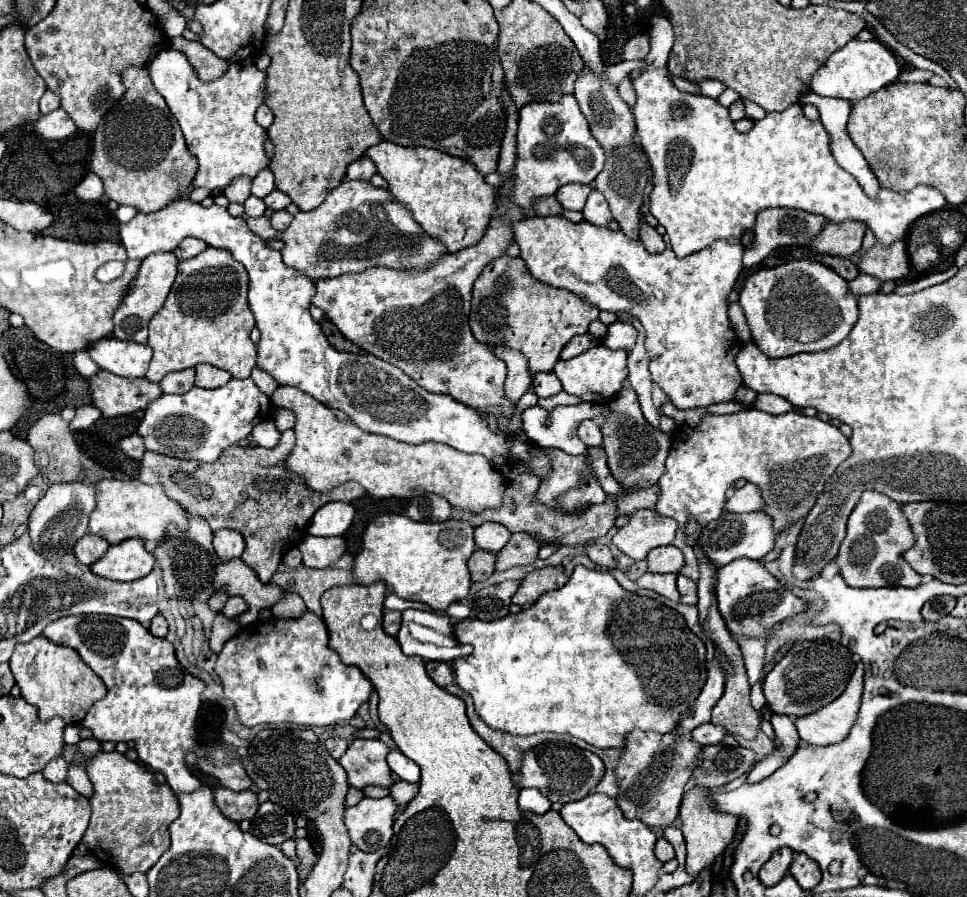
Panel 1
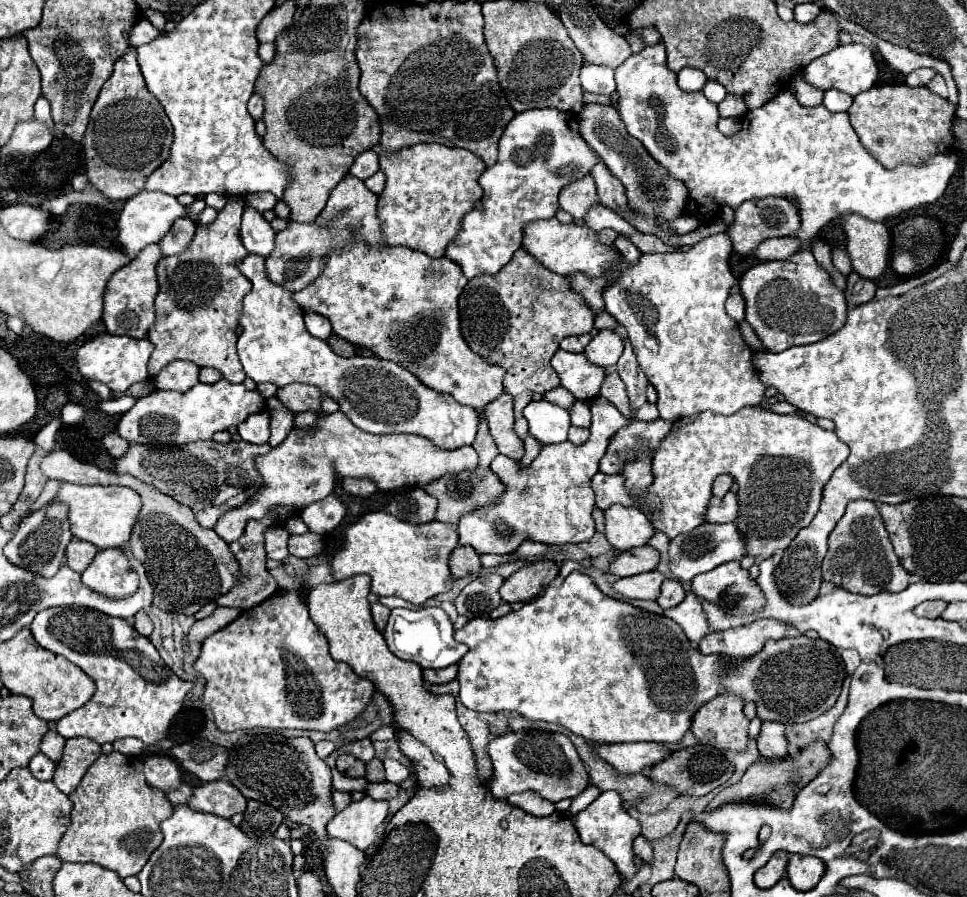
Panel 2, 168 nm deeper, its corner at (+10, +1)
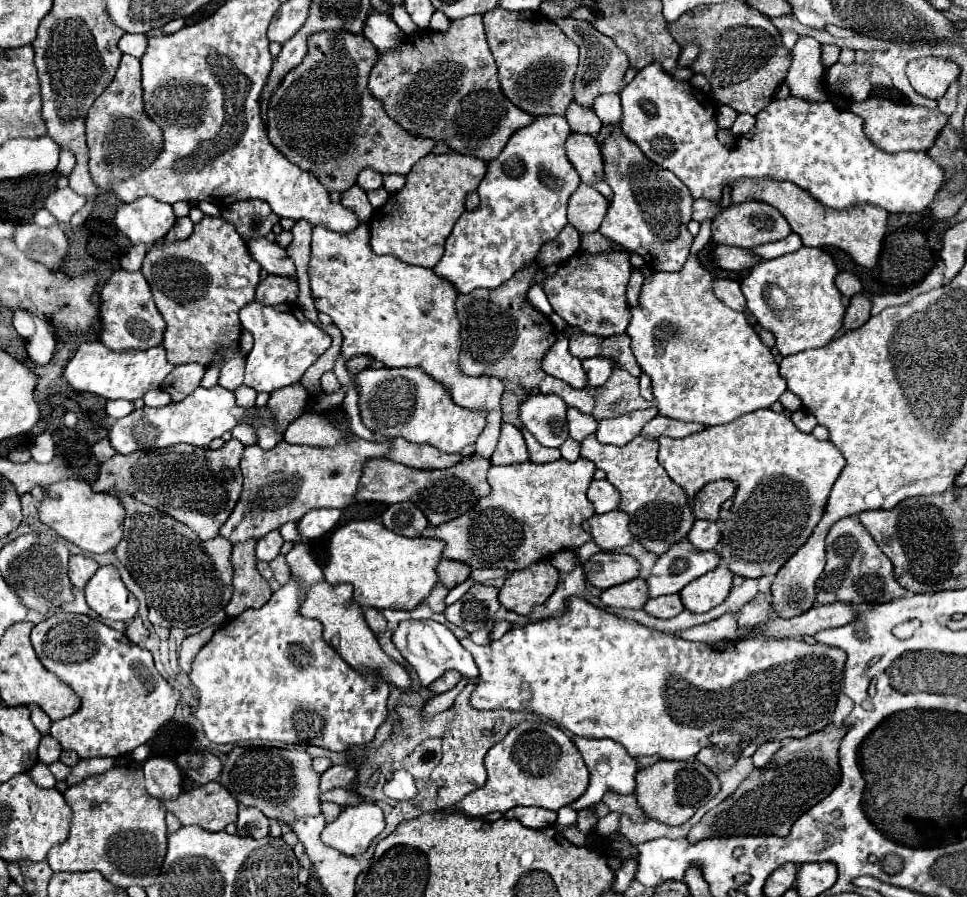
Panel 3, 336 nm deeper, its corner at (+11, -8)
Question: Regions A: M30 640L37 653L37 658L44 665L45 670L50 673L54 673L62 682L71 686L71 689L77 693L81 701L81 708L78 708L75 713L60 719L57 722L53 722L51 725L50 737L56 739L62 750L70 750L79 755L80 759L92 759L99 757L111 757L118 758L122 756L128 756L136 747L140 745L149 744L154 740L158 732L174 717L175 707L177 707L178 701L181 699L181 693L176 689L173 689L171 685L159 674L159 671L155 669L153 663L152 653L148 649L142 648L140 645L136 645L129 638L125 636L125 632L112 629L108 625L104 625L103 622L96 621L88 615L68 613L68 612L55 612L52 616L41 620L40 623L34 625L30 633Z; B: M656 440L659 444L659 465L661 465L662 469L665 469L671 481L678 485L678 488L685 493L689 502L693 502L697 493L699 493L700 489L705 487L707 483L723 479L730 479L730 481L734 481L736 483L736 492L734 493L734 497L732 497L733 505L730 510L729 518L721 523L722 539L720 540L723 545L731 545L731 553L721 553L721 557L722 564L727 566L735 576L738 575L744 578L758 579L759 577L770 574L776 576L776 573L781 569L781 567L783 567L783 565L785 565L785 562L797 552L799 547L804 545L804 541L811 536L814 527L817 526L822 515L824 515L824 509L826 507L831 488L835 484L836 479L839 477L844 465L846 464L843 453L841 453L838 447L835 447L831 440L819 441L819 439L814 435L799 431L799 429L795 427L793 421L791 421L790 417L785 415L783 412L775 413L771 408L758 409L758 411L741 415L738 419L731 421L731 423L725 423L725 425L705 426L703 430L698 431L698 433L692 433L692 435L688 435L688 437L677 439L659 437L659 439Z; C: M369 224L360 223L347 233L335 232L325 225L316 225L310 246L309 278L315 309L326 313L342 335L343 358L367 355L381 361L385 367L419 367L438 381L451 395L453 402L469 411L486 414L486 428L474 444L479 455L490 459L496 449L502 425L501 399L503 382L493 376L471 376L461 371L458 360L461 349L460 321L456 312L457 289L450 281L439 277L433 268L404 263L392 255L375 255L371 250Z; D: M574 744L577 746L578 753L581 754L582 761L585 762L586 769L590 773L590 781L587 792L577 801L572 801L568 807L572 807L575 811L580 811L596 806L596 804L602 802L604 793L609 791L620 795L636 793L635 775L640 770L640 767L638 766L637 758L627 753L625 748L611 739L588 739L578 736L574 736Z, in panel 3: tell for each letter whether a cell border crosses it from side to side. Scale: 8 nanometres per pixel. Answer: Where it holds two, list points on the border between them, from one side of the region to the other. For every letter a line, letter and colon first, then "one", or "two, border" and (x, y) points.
A: one
B: one
C: one
D: one

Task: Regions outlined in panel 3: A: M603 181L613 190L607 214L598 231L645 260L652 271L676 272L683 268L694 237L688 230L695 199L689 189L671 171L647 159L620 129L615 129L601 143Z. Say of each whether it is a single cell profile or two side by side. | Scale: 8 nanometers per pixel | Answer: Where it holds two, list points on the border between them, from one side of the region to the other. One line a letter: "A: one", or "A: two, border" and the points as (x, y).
A: one

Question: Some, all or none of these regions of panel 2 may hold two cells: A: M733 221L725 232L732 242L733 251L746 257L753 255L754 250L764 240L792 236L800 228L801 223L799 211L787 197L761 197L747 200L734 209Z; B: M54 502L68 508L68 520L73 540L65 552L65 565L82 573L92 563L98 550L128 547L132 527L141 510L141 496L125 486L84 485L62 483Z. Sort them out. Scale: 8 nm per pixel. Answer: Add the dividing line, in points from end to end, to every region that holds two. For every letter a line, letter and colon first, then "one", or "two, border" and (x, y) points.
A: one
B: two, border (73, 537), (89, 541), (99, 549)

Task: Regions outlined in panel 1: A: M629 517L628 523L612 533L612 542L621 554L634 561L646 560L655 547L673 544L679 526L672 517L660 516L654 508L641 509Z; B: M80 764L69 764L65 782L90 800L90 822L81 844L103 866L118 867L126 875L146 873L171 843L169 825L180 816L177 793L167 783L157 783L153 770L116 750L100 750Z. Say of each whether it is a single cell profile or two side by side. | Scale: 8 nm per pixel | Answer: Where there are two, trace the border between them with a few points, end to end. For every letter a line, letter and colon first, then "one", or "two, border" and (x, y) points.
A: one
B: two, border (85, 764), (86, 774), (93, 787), (90, 799)

